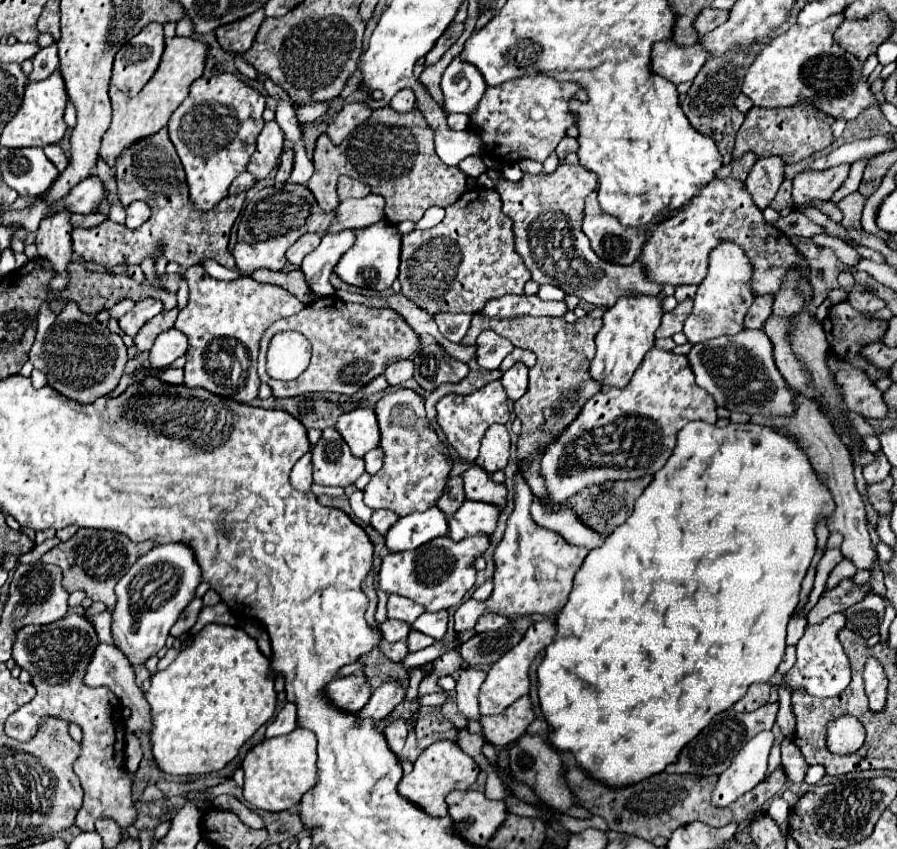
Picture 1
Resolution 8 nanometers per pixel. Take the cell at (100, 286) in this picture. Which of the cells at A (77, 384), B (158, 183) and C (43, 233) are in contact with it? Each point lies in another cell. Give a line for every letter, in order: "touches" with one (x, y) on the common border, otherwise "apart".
A: touches (81, 309)
B: touches (83, 261)
C: touches (68, 273)

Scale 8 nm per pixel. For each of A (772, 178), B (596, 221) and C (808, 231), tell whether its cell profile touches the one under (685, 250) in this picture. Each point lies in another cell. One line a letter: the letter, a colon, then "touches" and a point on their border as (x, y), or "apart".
A: touches (751, 197)
B: touches (643, 245)
C: touches (778, 229)

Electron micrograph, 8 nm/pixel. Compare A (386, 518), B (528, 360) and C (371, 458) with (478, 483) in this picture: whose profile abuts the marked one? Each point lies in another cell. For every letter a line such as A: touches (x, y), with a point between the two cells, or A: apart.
A: apart
B: apart
C: apart

